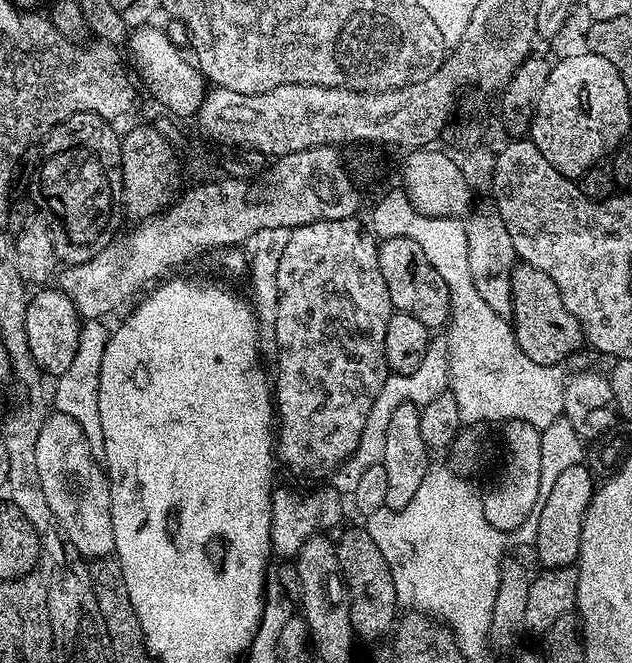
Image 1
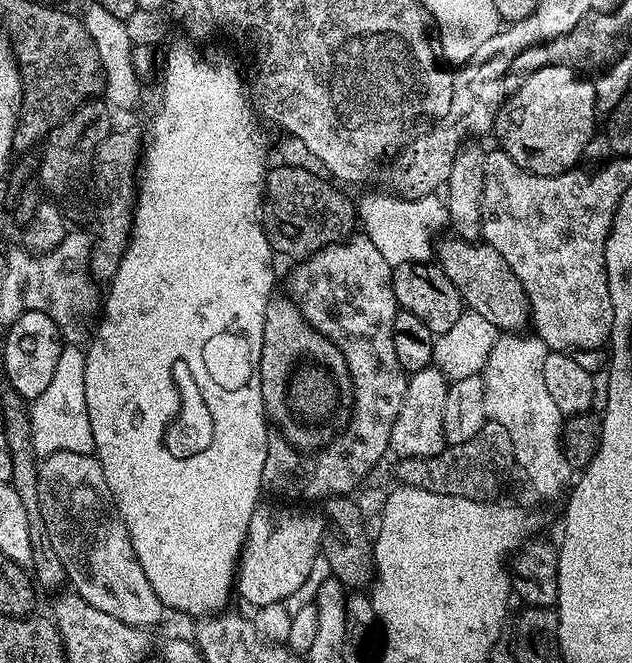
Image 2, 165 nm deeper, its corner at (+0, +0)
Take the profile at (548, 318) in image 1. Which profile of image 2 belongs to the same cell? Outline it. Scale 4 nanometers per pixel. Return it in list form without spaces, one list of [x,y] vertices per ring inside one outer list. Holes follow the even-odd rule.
[[[448,234],[441,244],[439,241],[435,245],[434,256],[446,278],[450,278],[450,282],[454,282],[454,286],[460,291],[461,301],[471,311],[482,315],[504,334],[516,334],[529,327],[530,313],[526,290],[522,290],[518,274],[510,270],[506,258],[502,258],[502,254],[494,250],[494,246],[462,240],[455,234]]]

